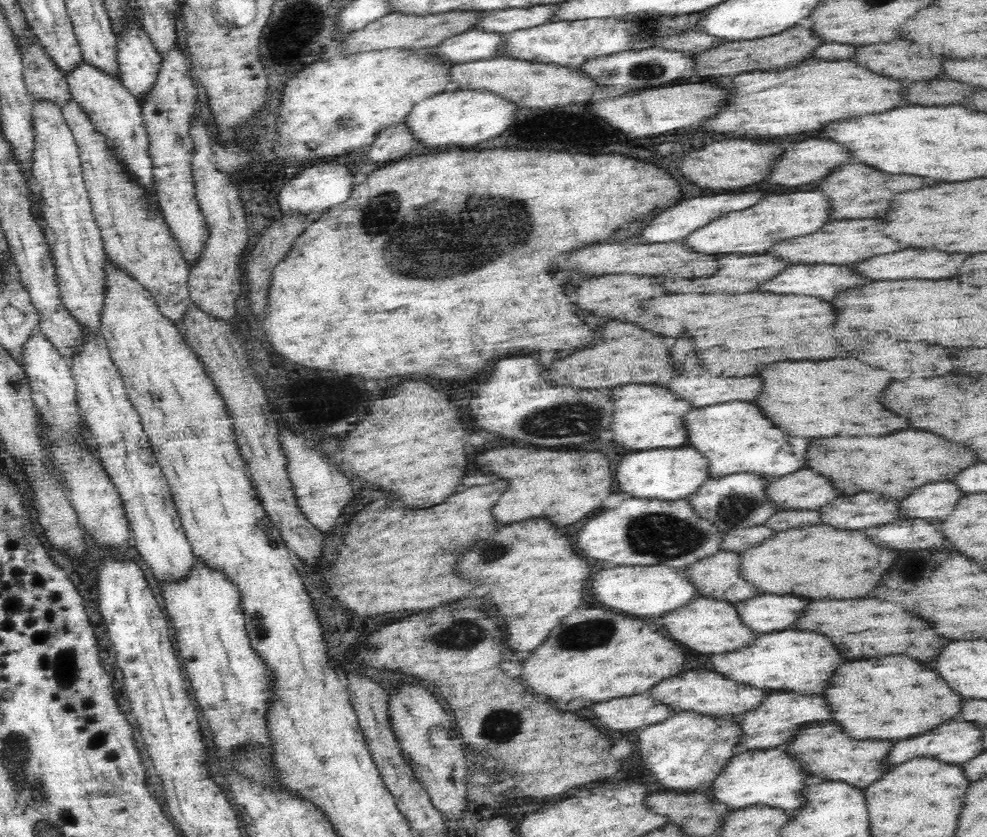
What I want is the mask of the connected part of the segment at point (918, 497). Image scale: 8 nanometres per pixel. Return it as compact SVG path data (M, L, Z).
M950 482L924 484L898 500L898 514L924 520L940 518L952 510L958 496L960 492Z

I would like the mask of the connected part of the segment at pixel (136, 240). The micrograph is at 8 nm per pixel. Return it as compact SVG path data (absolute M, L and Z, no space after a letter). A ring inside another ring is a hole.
M71 96L61 107L79 148L83 179L89 192L91 211L102 233L105 255L150 290L164 316L176 322L191 300L186 282L188 262L183 258L154 190L135 180L127 169L129 166L111 145L109 136L99 131L79 100Z

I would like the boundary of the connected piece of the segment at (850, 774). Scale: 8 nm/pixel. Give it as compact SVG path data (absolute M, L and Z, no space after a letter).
M804 723L800 724L796 728L796 732L792 732L792 735L781 746L784 747L782 753L786 753L796 763L800 763L800 771L806 775L806 778L818 778L822 782L846 782L856 788L866 788L872 780L876 780L876 776L880 776L884 772L884 768L880 766L880 760L886 756L890 742L888 740L850 740L834 724Z

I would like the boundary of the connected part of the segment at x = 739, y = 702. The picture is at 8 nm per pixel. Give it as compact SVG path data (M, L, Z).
M704 668L694 670L694 672L686 672L668 680L662 680L660 684L656 684L650 690L650 698L652 703L656 705L664 705L668 707L670 712L683 713L694 712L710 718L734 718L742 712L756 708L756 704L764 698L768 692L760 691L760 689L749 688L743 684L726 680L712 671L706 671Z

